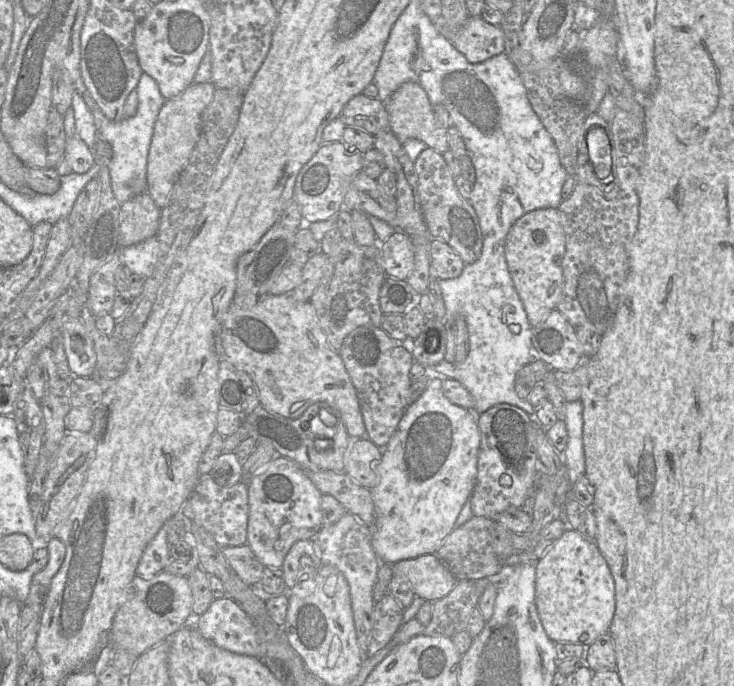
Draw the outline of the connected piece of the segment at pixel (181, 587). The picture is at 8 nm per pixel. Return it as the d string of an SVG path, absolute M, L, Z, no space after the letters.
M161 572L150 580L137 575L133 579L133 596L116 612L111 640L113 649L127 650L140 656L148 649L157 646L192 620L193 597L187 577Z

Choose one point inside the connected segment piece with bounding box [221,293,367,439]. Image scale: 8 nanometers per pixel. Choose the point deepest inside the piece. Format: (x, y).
(279, 343)

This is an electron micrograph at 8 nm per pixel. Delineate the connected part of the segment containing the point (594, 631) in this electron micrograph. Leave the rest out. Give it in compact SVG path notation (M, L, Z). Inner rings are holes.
M567 528L535 566L535 603L543 628L554 643L589 646L609 632L615 613L615 583L593 540Z

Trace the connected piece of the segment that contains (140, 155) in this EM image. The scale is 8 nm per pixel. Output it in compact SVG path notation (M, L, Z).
M142 73L135 89L138 93L138 108L134 116L120 121L109 120L100 110L89 92L80 87L76 91L81 96L93 115L97 135L107 141L113 149L113 156L108 163L112 190L115 198L125 203L134 195L148 193L147 159L153 136L154 124L166 99L161 95L157 82L148 74Z

